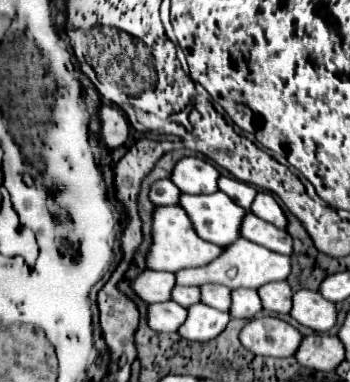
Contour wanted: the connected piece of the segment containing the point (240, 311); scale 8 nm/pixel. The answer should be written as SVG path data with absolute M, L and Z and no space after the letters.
M238 288L232 292L232 308L230 308L230 316L234 318L254 318L262 312L262 302L256 290L250 288Z

